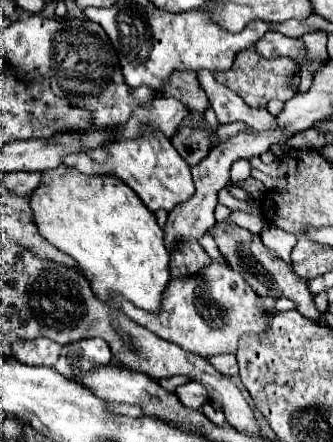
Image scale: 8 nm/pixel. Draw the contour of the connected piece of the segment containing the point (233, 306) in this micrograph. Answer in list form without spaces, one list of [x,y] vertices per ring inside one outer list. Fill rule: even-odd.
[[[212,262],[192,278],[178,278],[174,282],[170,280],[162,292],[158,312],[140,310],[122,296],[118,296],[114,302],[136,324],[204,358],[214,354],[234,354],[240,336],[244,332],[264,334],[274,312],[274,298],[258,296],[244,282],[244,278],[240,278],[240,274],[236,274],[228,264],[218,262]]]

